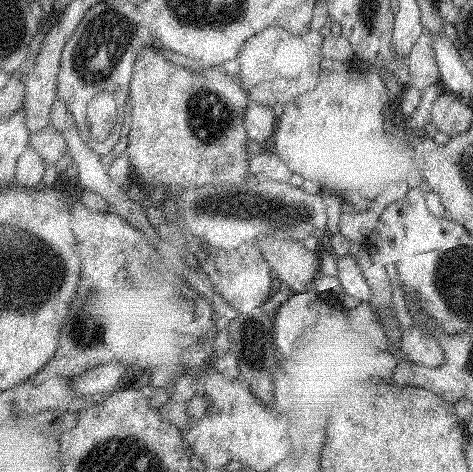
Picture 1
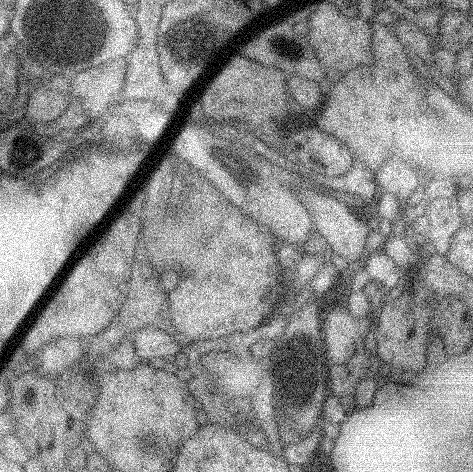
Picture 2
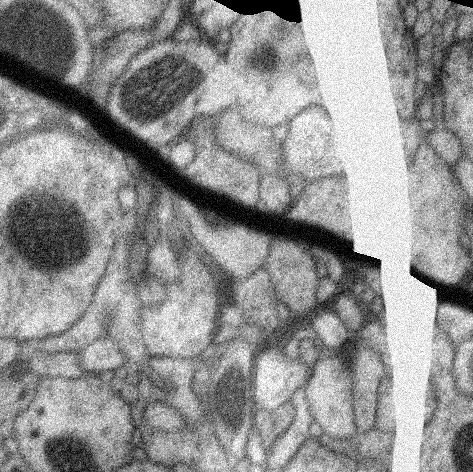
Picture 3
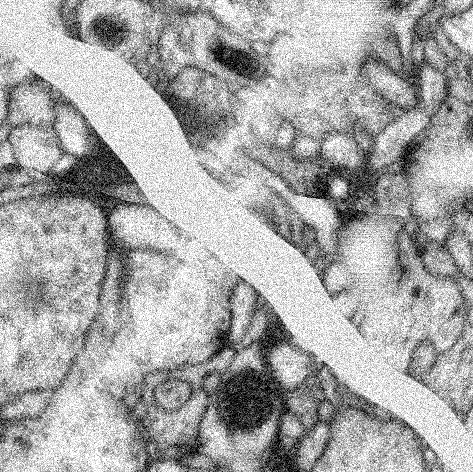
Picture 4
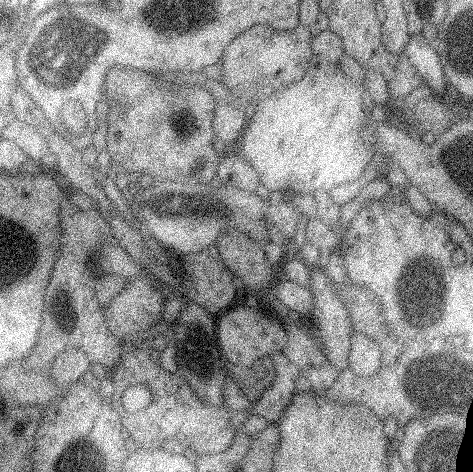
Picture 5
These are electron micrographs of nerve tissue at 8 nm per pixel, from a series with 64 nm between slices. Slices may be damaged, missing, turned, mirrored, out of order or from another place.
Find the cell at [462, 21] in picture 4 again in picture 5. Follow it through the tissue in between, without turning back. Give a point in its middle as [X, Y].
[427, 62]

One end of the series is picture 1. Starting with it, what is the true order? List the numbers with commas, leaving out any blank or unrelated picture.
1, 5, 3, 2, 4

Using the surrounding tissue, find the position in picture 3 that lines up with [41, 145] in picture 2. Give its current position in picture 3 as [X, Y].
[12, 106]

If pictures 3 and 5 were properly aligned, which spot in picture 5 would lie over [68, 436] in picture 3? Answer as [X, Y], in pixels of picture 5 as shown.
[75, 449]

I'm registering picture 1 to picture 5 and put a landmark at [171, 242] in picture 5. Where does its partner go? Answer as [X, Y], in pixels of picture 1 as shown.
[202, 241]

